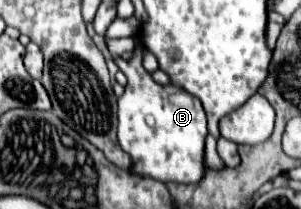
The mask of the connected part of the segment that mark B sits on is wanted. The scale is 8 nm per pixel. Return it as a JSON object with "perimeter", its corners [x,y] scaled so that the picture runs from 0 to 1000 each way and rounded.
{"perimeter":[[[455,239],[442,287],[382,287],[395,335],[422,364],[415,450],[395,469],[395,689],[402,708],[442,756],[442,823],[468,842],[502,842],[535,871],[615,871],[648,880],[674,833],[674,775],[681,775],[681,651],[688,651],[688,565],[681,526],[668,507],[668,478],[628,440],[615,440],[595,411],[528,411],[502,354],[468,306],[468,249]]]}

